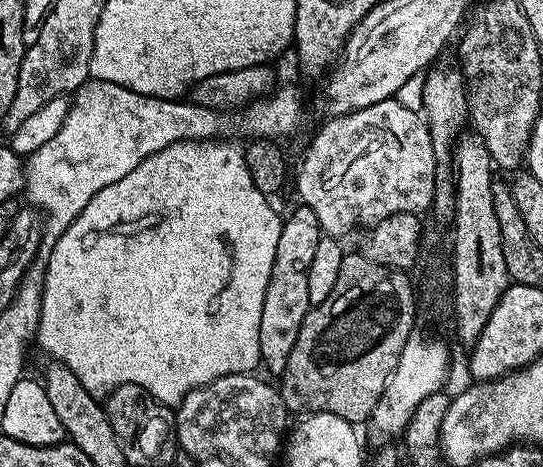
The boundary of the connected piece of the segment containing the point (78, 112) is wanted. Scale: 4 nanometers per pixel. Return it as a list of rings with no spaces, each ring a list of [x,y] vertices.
[[[88,79],[76,92],[72,93],[69,113],[63,120],[58,133],[44,146],[39,146],[33,155],[28,157],[25,170],[24,191],[29,192],[28,203],[43,213],[42,249],[55,246],[57,239],[65,233],[67,226],[83,214],[83,206],[103,190],[103,186],[111,186],[111,182],[119,182],[119,178],[127,178],[139,162],[151,158],[159,150],[172,144],[188,140],[220,141],[222,138],[233,138],[238,132],[241,136],[249,136],[253,140],[281,138],[289,136],[301,124],[301,96],[293,88],[278,87],[276,92],[266,100],[256,101],[248,108],[237,111],[222,110],[199,106],[185,98],[165,100],[162,96],[144,96],[122,84]]]

